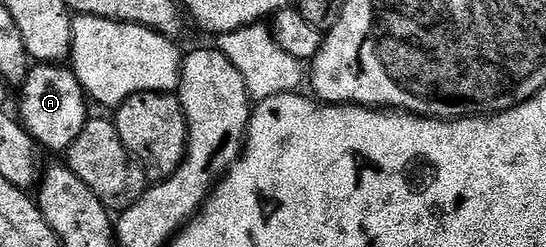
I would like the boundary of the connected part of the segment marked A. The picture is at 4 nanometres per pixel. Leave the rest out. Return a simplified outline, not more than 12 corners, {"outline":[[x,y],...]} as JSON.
{"outline":[[64,64],[33,65],[18,118],[33,143],[67,151],[90,118]]}

